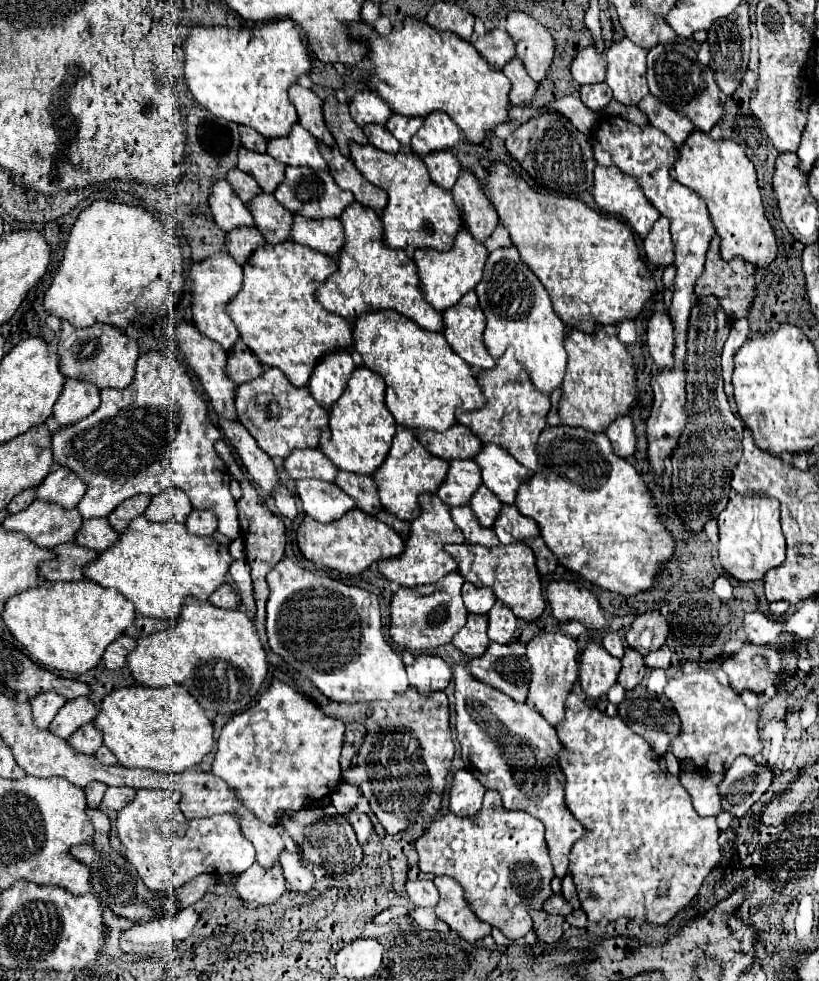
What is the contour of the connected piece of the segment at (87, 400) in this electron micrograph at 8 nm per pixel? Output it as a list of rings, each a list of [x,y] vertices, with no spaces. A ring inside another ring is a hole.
[[[66,380],[64,388],[54,404],[52,416],[60,426],[78,422],[78,418],[84,418],[96,410],[100,404],[100,390],[94,384],[88,384],[84,380]]]

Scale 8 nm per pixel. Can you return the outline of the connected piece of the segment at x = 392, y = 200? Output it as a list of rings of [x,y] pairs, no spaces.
[[[350,142],[350,158],[362,176],[380,186],[388,194],[388,204],[380,214],[382,220],[382,242],[390,248],[434,248],[434,250],[448,250],[452,246],[452,238],[462,228],[462,218],[452,202],[452,192],[436,186],[426,172],[422,158],[414,152],[396,152],[388,154],[384,150],[374,148],[372,144],[356,144]]]

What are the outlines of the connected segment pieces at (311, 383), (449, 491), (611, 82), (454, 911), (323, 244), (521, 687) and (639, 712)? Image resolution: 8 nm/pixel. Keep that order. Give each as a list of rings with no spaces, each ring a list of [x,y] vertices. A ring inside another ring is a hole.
[[[334,350],[330,354],[324,354],[316,366],[314,372],[308,380],[308,390],[314,396],[320,406],[328,408],[340,394],[344,392],[344,386],[356,368],[352,354],[348,350]]]
[[[450,460],[444,482],[436,490],[438,498],[448,506],[464,506],[472,496],[472,490],[480,486],[480,468],[474,460]]]
[[[622,38],[614,42],[606,54],[608,62],[606,84],[612,88],[614,98],[622,104],[638,104],[648,94],[646,86],[646,50],[636,48],[632,40]]]
[[[436,876],[434,884],[440,890],[440,902],[436,906],[436,916],[456,930],[464,940],[476,942],[490,934],[490,924],[482,922],[468,906],[464,888],[448,876]]]
[[[294,214],[290,234],[294,242],[326,252],[330,256],[336,256],[344,244],[344,230],[340,226],[340,220],[314,220]]]
[[[490,642],[488,650],[482,656],[472,658],[466,664],[466,668],[480,682],[502,690],[516,702],[526,700],[528,674],[530,674],[528,662],[526,658],[514,656],[508,644]]]
[[[636,686],[626,692],[626,700],[620,702],[618,714],[656,754],[666,754],[672,740],[680,734],[680,718],[672,708],[656,708],[660,700],[664,698],[656,698],[656,694],[650,694],[644,686]]]

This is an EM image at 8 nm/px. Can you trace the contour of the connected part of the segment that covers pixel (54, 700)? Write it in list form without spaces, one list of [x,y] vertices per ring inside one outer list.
[[[44,692],[44,694],[38,694],[36,698],[32,698],[30,706],[32,706],[32,722],[34,722],[34,726],[38,730],[46,730],[62,704],[66,704],[64,698],[56,696],[52,692]]]

